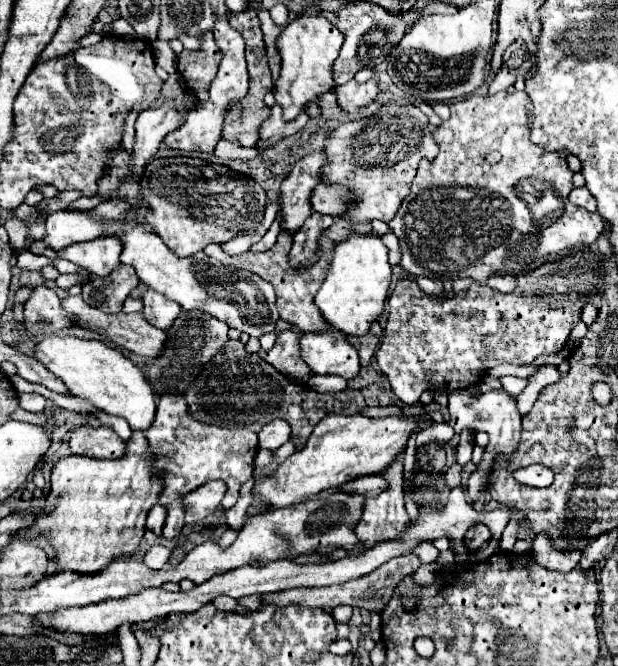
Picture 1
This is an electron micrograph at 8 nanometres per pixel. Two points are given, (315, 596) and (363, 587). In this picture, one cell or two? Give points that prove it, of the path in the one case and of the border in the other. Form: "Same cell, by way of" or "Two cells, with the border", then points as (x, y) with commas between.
Same cell, by way of (339, 592)

